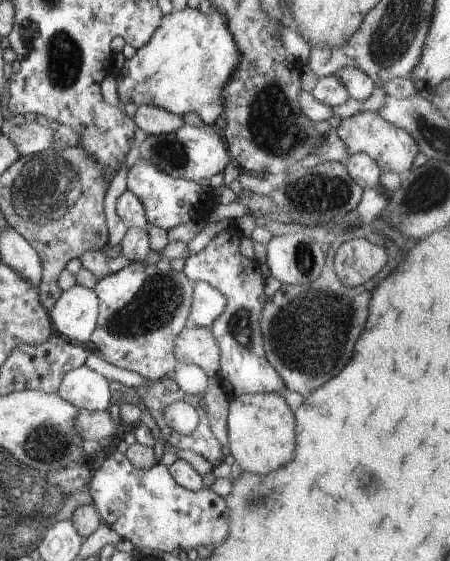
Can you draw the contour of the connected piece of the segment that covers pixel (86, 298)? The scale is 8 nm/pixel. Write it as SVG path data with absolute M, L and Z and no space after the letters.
M73 285L65 289L49 309L54 332L71 342L89 345L98 319L98 296L93 289Z

